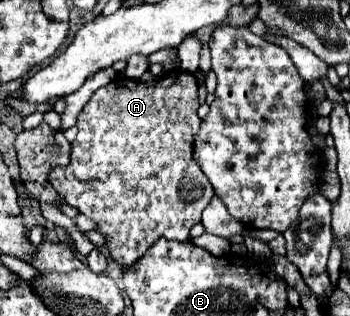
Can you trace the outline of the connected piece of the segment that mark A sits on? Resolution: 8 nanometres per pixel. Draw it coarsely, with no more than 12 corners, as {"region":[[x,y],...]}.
{"region":[[116,77],[48,181],[116,263],[188,241],[196,77]]}

